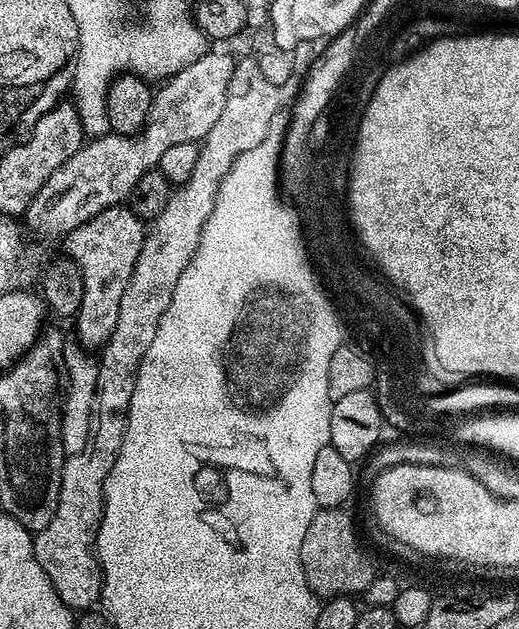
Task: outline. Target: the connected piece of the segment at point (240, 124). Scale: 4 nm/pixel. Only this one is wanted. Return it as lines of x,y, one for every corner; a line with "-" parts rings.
271,36
256,39
254,51
237,59
224,112
220,112
220,120
216,120
212,132
202,139
198,148
200,157
192,176
171,193
164,212
153,218
146,230
136,268
132,268
132,280
128,280
128,288
124,288
124,296
120,296
116,328
112,328
112,336
101,351
102,366
100,362
96,370
92,421
86,446
67,457
60,476
60,500
56,512
45,528
33,535
34,555
40,568
44,568
60,600
75,612
97,607
102,596
102,567
98,564
96,535
104,522
104,484
112,472
112,464
116,464
124,440
140,364
148,348
152,348
156,328
172,300
172,292
176,292
176,284
200,244
204,224
208,224
208,216
212,216
224,176
228,176
235,160
249,155
249,150
254,152
261,147
272,116
299,97
300,90
294,86
294,78
303,77
294,74
291,49

